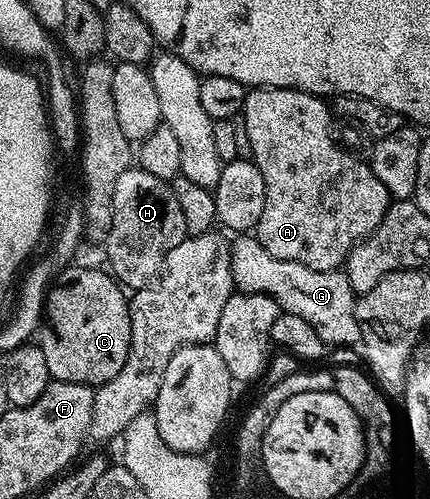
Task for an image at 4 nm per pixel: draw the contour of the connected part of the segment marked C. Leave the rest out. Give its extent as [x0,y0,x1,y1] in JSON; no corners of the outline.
[37,266,131,386]

